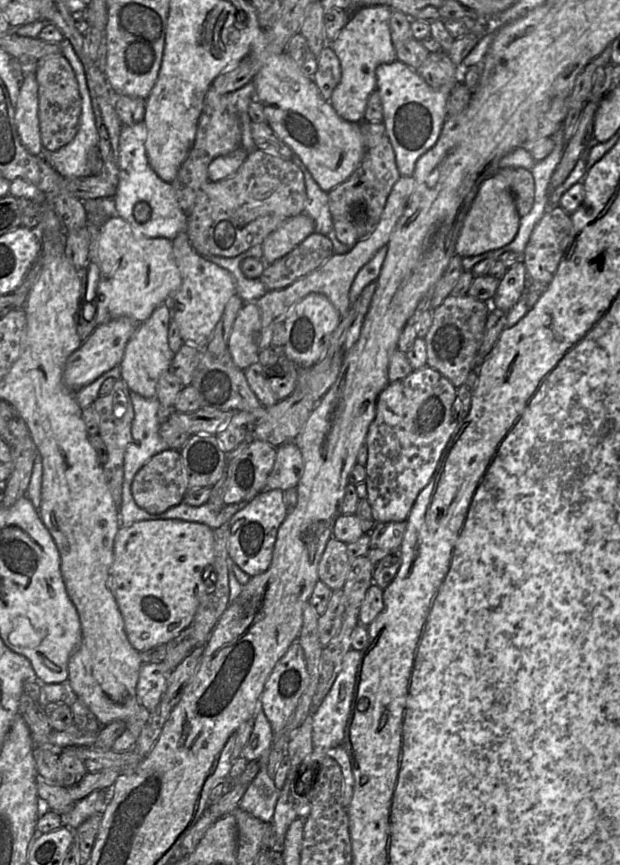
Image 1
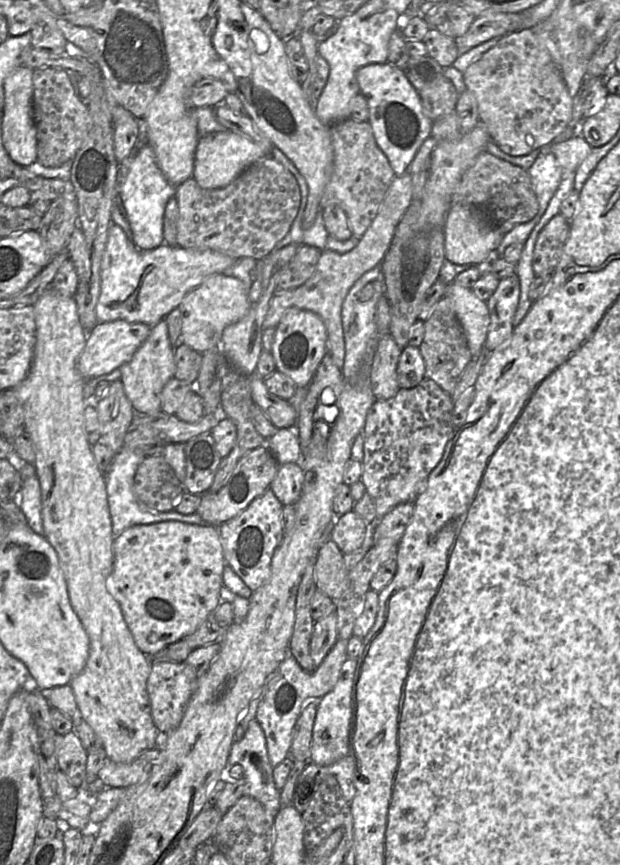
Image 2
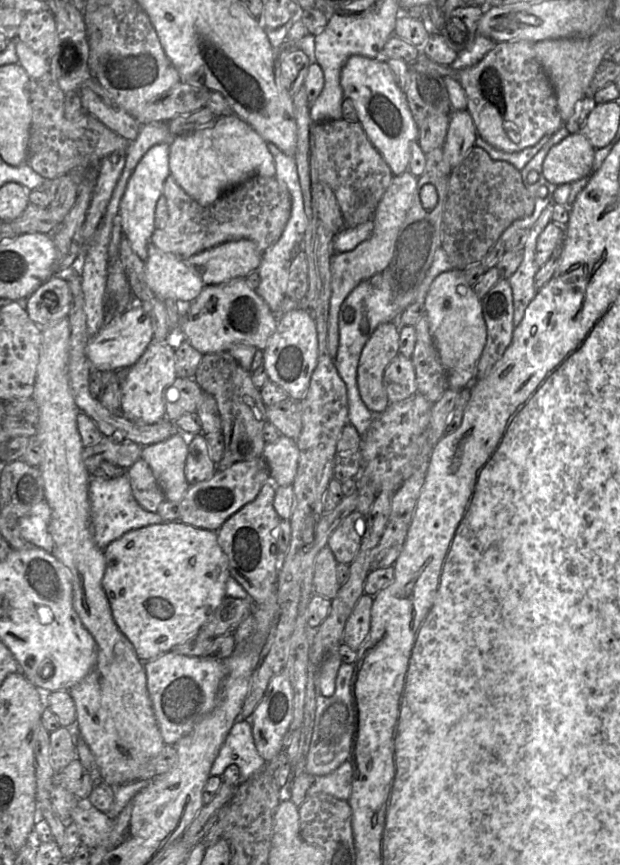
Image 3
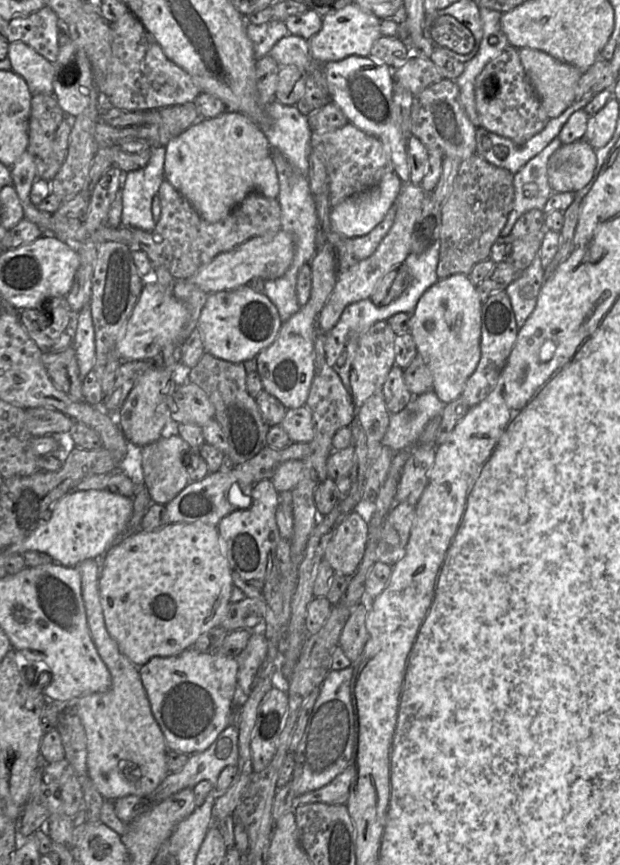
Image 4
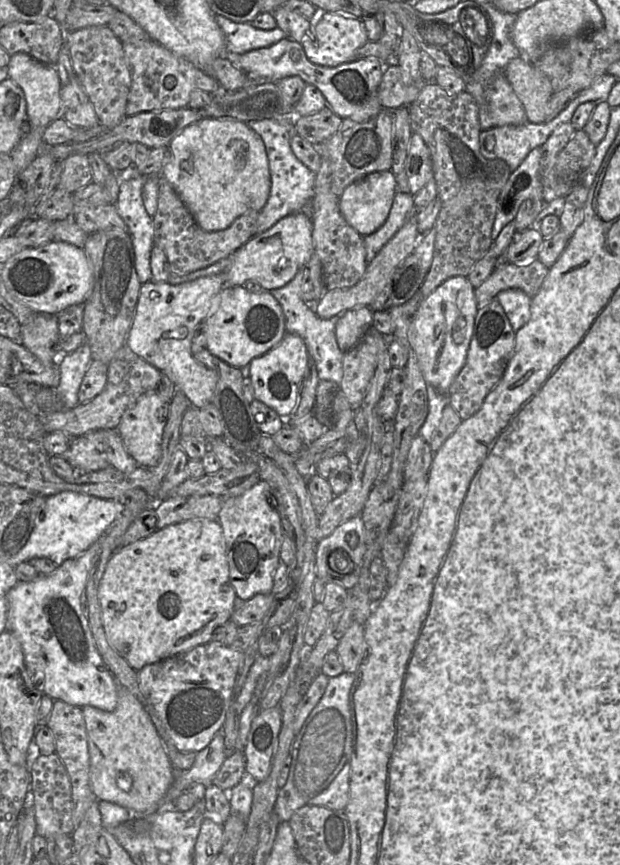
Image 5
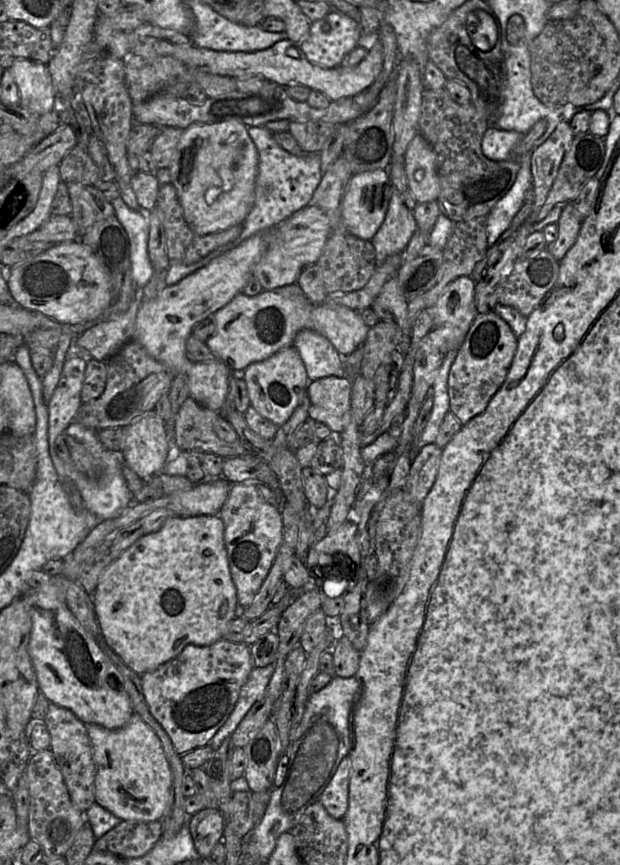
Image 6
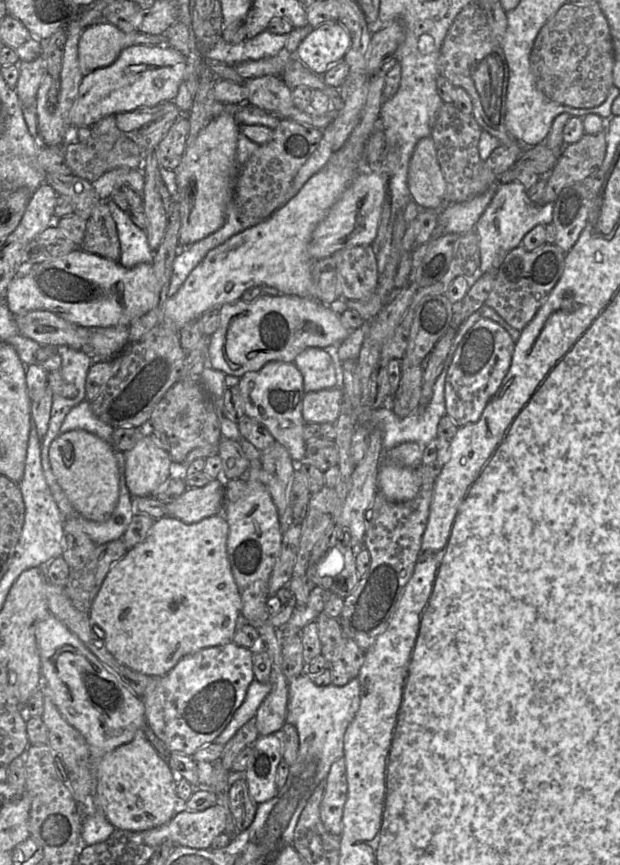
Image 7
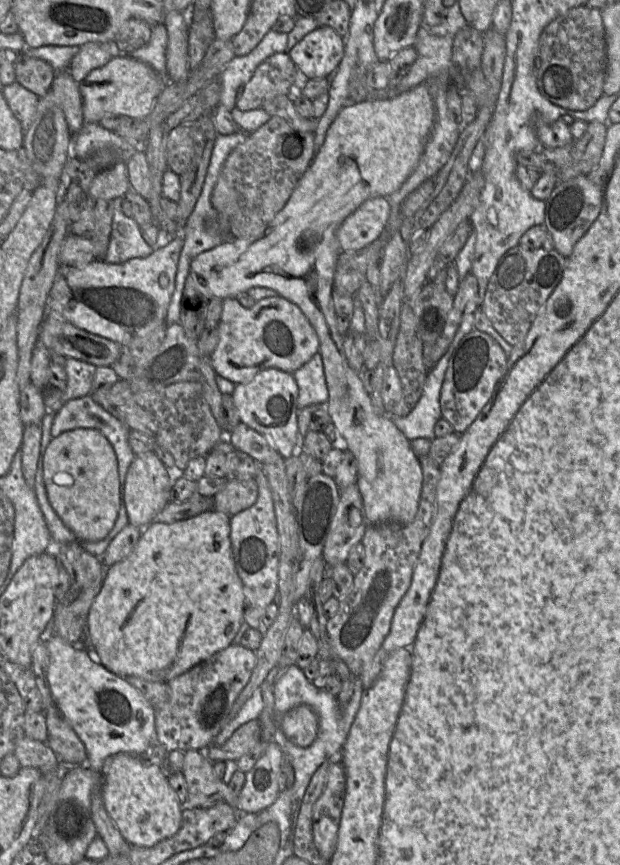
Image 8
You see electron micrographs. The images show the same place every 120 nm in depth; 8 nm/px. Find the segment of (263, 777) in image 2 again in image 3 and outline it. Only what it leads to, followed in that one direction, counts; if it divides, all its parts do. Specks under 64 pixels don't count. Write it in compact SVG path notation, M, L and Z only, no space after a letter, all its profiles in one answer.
M249 720L233 724L212 764L210 775L221 776L232 764L240 769L240 782L248 780L266 764L256 749Z

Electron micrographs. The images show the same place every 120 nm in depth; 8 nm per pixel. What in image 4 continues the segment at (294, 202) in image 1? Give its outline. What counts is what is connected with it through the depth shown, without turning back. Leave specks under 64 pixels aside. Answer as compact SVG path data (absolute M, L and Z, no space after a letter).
M164 179L158 190L161 202L161 215L155 228L143 231L132 228L135 243L143 250L154 266L165 267L176 280L186 280L205 267L218 254L231 250L235 246L256 236L275 234L281 229L281 207L277 198L268 198L263 194L253 191L224 218L210 223L204 220L191 203L183 197L168 180Z

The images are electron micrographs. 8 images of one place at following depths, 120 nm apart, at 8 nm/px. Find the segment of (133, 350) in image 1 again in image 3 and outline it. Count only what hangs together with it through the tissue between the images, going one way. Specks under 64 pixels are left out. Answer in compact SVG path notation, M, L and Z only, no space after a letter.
M152 340L141 358L129 369L122 385L120 413L145 424L156 424L167 419L165 391L177 378L175 371L175 349L167 341Z

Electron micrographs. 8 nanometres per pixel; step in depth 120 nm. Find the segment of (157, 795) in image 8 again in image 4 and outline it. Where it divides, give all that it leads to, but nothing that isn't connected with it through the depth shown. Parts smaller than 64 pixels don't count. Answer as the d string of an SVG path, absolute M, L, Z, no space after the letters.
M102 556L85 559L76 565L81 574L81 591L92 640L106 665L111 686L107 691L90 693L73 703L86 735L87 774L104 800L153 792L169 773L165 738L156 722L139 668L119 649L109 634L99 596L100 560Z

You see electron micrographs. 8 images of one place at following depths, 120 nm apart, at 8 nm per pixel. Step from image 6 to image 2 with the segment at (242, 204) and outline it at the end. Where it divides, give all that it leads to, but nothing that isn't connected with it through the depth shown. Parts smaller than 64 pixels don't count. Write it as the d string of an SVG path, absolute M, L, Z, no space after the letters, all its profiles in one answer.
M232 131L215 132L201 136L195 151L193 178L204 189L217 189L229 185L245 169L270 152L258 144Z

